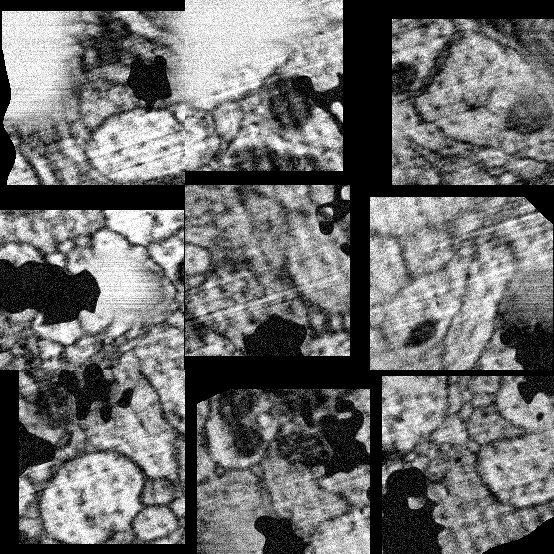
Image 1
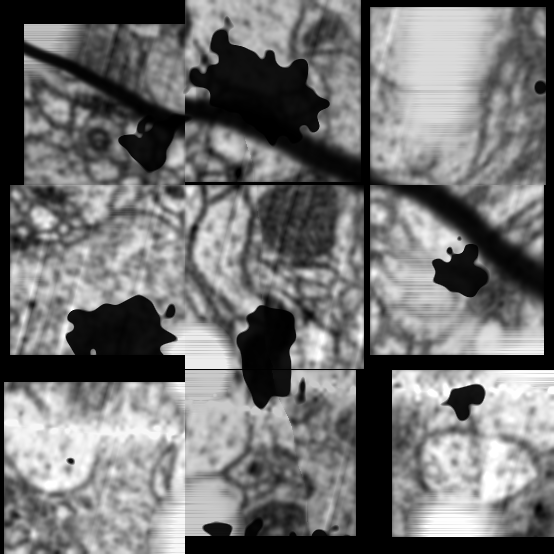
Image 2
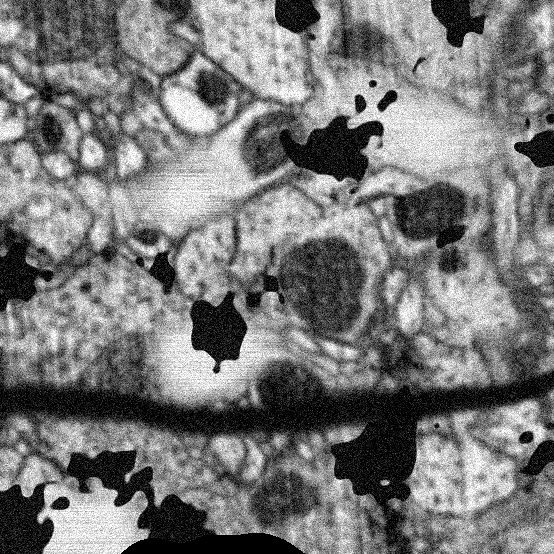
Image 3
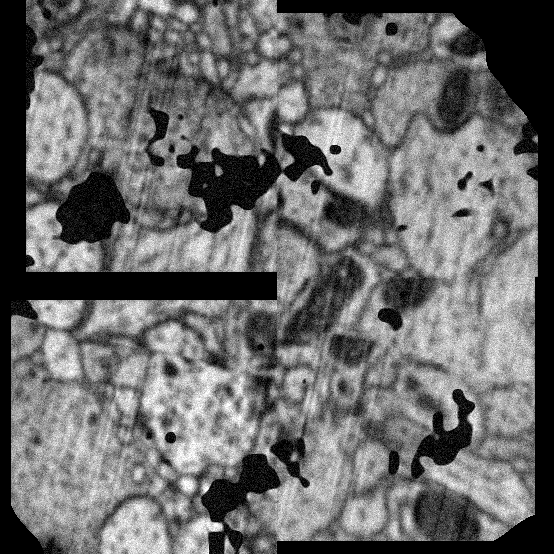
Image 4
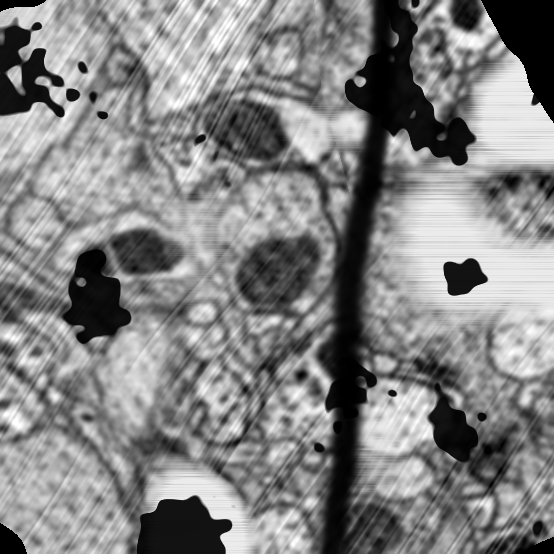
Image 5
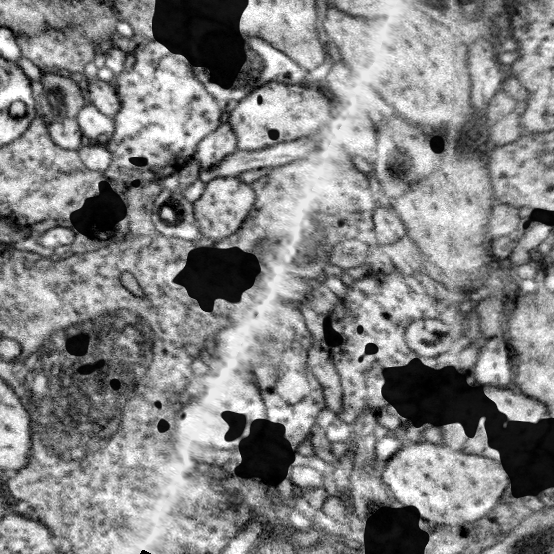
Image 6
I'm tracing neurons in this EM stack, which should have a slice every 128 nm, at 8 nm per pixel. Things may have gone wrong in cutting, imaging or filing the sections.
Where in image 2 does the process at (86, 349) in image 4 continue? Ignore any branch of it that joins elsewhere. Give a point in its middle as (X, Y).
(251, 470)

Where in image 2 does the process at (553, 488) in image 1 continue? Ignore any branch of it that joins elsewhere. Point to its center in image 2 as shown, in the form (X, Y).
(457, 472)

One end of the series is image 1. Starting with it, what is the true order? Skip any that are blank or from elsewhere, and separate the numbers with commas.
1, 4, 5, 2, 3, 6

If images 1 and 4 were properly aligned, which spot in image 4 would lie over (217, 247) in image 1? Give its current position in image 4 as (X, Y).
(300, 413)

